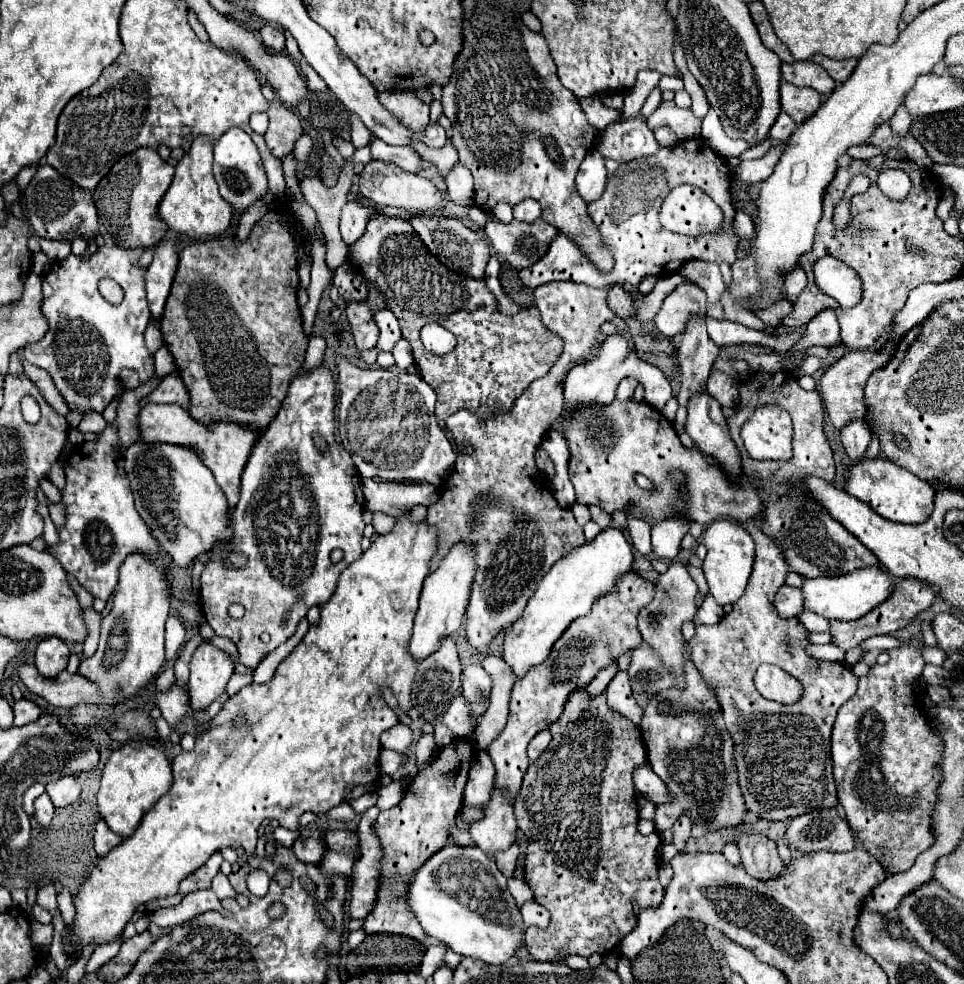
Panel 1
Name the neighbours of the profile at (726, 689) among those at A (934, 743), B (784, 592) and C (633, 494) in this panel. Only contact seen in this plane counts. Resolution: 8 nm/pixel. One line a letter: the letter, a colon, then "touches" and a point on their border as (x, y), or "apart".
A: touches (831, 741)
B: touches (776, 610)
C: touches (755, 519)

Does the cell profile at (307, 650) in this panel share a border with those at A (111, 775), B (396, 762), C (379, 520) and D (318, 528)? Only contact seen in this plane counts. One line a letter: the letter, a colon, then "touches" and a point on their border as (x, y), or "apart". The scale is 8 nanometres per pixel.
A: touches (155, 803)
B: touches (379, 761)
C: touches (389, 531)
D: touches (338, 578)

